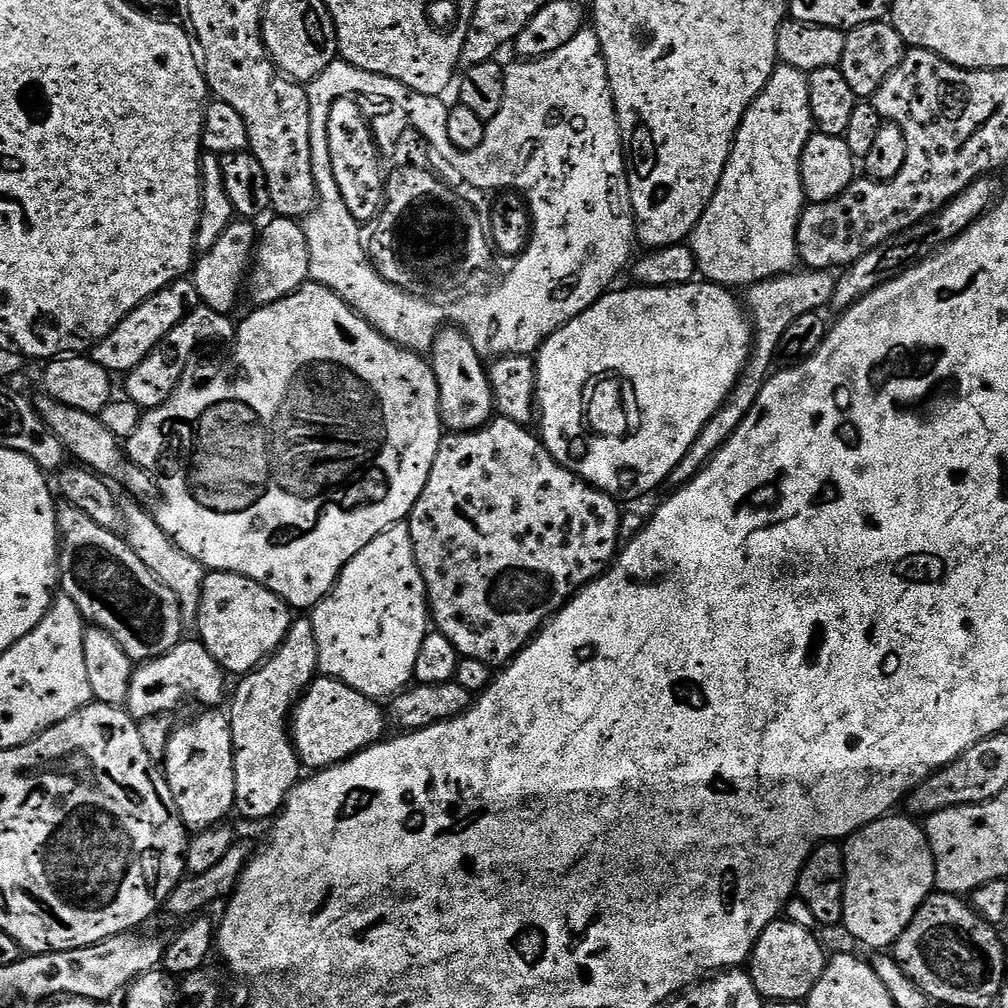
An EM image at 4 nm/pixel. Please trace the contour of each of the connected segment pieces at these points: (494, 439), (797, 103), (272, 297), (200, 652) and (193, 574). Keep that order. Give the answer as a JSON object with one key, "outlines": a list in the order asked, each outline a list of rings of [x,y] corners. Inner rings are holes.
{"outlines":[[[[493,418],[483,427],[472,431],[445,435],[438,446],[438,458],[434,458],[430,478],[426,478],[426,490],[422,490],[418,502],[414,502],[414,510],[408,515],[406,521],[418,562],[418,570],[422,574],[428,591],[430,620],[435,631],[446,634],[446,638],[454,642],[461,657],[477,659],[491,666],[509,664],[580,589],[612,567],[622,547],[622,539],[620,540],[622,509],[616,505],[619,504],[617,497],[610,496],[607,492],[600,492],[580,476],[575,476],[567,464],[560,464],[552,457],[550,450],[535,431],[528,431],[532,430],[518,422]]],[[[777,66],[762,94],[758,94],[746,110],[736,132],[736,141],[732,143],[732,153],[726,162],[722,182],[688,239],[689,248],[696,258],[697,271],[707,283],[744,288],[772,276],[782,276],[797,267],[796,231],[806,207],[800,159],[806,142],[813,134],[807,75],[797,68]]],[[[285,216],[272,218],[258,236],[246,292],[252,295],[253,305],[273,304],[297,292],[309,279],[310,252],[303,227]]],[[[181,639],[166,654],[156,660],[141,663],[130,678],[130,688],[126,701],[126,711],[133,720],[139,722],[150,718],[151,715],[162,714],[164,711],[173,711],[175,704],[183,700],[197,700],[200,706],[216,706],[224,696],[224,679],[226,673],[223,668],[214,662],[210,650],[200,643],[199,639]]],[[[124,502],[120,505],[120,515],[122,517],[122,532],[128,545],[132,547],[134,554],[138,554],[138,558],[142,558],[143,564],[150,569],[150,574],[154,574],[154,578],[158,578],[158,582],[162,582],[162,586],[167,586],[174,593],[174,598],[178,598],[178,606],[185,629],[195,629],[206,575],[204,565],[194,558],[190,558],[190,554],[186,554],[186,550],[178,547],[164,533],[162,526],[158,526],[155,515],[149,509],[147,512],[146,509],[139,508],[136,504]]]]}

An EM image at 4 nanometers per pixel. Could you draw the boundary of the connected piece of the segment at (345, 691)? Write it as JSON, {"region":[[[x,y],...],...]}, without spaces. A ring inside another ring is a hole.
{"region":[[[321,675],[304,689],[290,717],[292,745],[301,765],[308,770],[323,770],[350,759],[372,744],[385,739],[386,712],[373,697],[362,694],[340,680]]]}

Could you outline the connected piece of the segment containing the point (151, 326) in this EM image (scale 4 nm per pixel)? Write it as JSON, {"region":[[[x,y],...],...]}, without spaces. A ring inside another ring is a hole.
{"region":[[[181,278],[176,283],[163,288],[161,292],[146,298],[146,302],[142,302],[134,311],[128,313],[128,316],[105,340],[91,349],[91,360],[110,374],[117,374],[116,372],[126,374],[134,370],[134,366],[138,366],[138,362],[142,362],[142,358],[146,358],[150,350],[154,350],[154,346],[158,346],[158,342],[162,342],[162,338],[166,338],[166,334],[170,334],[170,330],[174,330],[174,326],[178,326],[188,315],[190,311],[188,299],[193,299],[193,296],[194,289],[191,283]]]}

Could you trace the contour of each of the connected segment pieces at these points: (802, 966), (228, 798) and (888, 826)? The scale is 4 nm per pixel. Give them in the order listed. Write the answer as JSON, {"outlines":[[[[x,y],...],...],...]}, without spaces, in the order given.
{"outlines":[[[[781,918],[766,926],[766,930],[752,947],[750,975],[765,1001],[803,1001],[824,973],[825,963],[826,951],[817,933],[811,928],[798,926],[793,920]]],[[[204,710],[197,720],[192,720],[189,724],[181,723],[179,727],[172,733],[169,738],[168,745],[166,746],[166,752],[162,763],[162,771],[164,777],[168,780],[170,786],[170,794],[174,794],[174,806],[178,806],[178,814],[182,818],[185,828],[189,833],[195,834],[197,832],[205,832],[208,828],[212,828],[216,824],[223,824],[229,819],[228,815],[233,815],[236,807],[236,795],[234,794],[234,753],[232,751],[232,721],[227,715],[224,716],[220,710]]],[[[889,814],[882,817],[881,820],[875,820],[872,824],[868,824],[865,828],[860,828],[853,836],[848,837],[843,845],[844,849],[844,922],[843,924],[849,928],[850,934],[857,939],[860,946],[865,948],[876,948],[872,950],[888,950],[895,945],[895,942],[905,930],[910,926],[910,922],[915,918],[916,911],[922,907],[924,901],[932,895],[936,887],[936,863],[932,857],[932,851],[928,845],[928,836],[923,827],[915,819],[909,818],[907,815],[896,816],[897,814]]]]}

